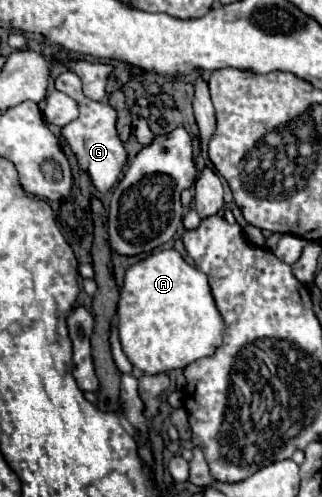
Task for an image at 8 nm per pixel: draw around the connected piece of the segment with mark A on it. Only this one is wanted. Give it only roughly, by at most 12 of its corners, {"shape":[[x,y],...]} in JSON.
{"shape":[[178,250],[128,266],[118,334],[144,374],[220,346],[206,274]]}

